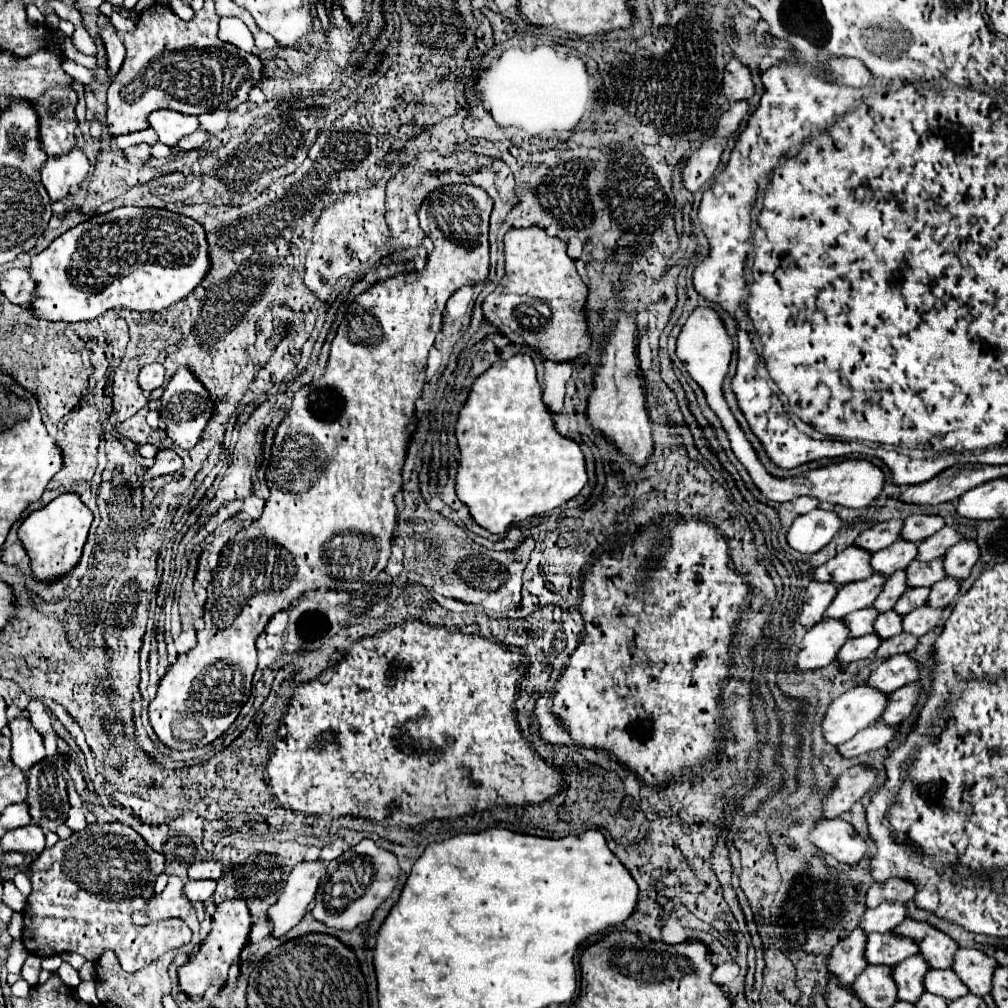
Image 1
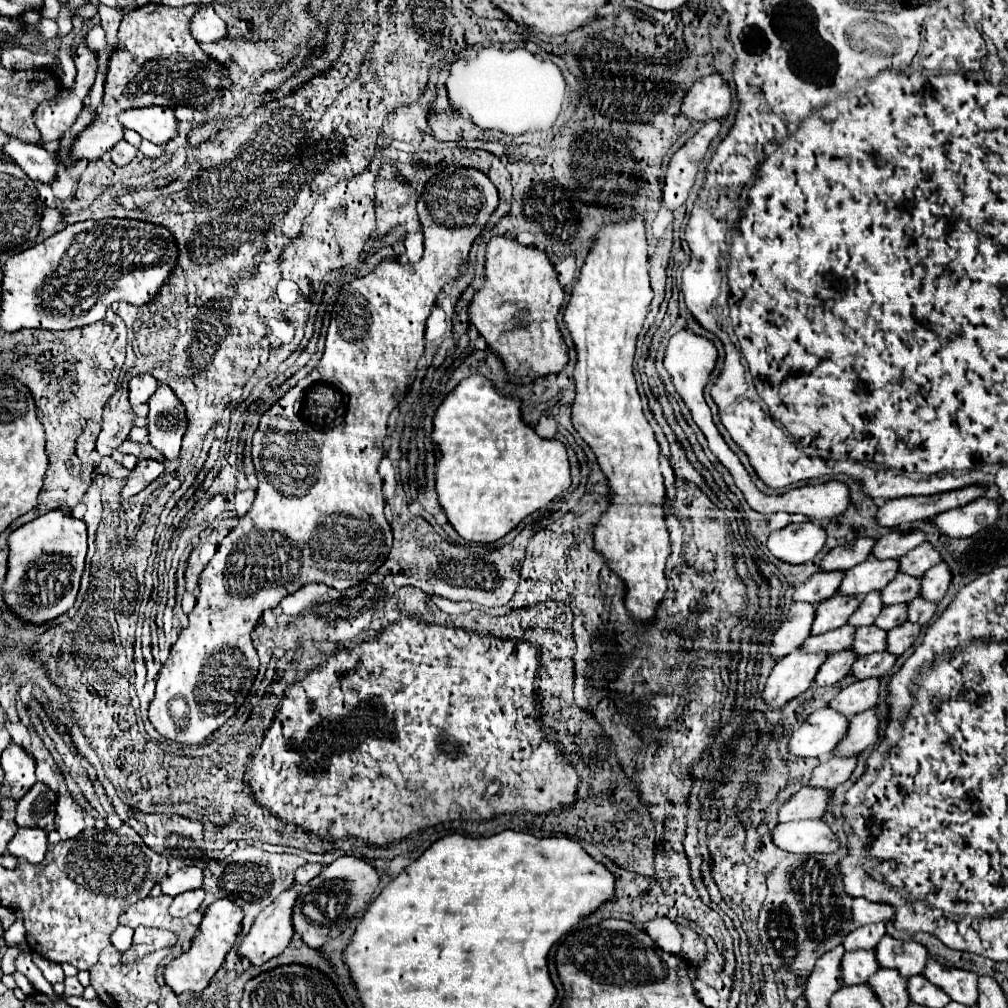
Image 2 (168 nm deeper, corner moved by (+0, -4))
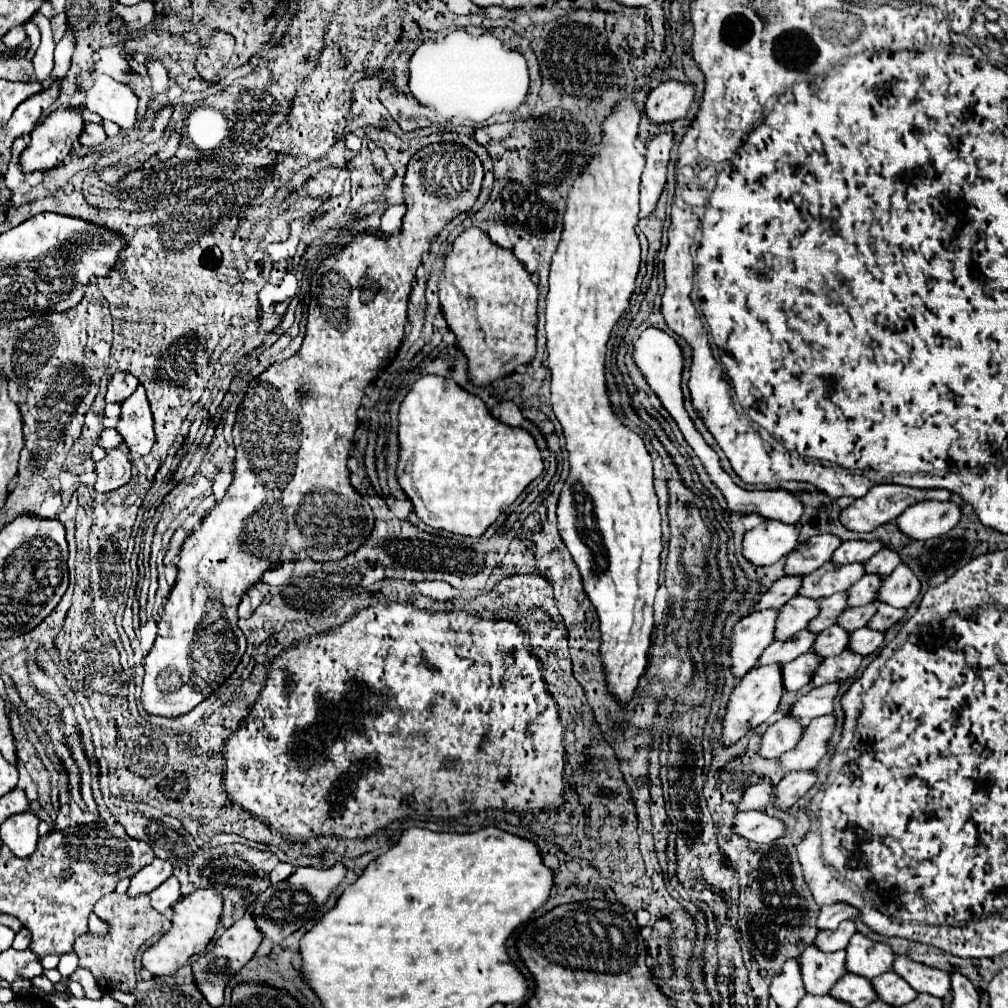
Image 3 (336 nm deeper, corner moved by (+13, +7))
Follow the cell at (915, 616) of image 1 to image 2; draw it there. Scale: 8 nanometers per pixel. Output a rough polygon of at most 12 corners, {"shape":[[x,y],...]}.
{"shape":[[912,622],[888,632],[888,648],[904,654],[918,638],[922,624]]}

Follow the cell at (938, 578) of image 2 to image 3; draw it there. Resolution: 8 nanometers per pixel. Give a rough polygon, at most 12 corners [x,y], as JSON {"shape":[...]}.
{"shape":[[905,565],[881,579],[875,599],[907,609],[919,579]]}

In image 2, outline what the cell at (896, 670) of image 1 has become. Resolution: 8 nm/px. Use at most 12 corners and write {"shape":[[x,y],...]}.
{"shape":[[880,678],[840,690],[828,706],[852,718],[876,706]]}

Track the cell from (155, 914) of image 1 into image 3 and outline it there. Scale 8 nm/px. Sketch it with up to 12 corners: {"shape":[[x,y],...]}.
{"shape":[[109,893],[93,913],[107,935],[73,951],[103,991],[135,987],[133,957],[165,931],[147,895]]}

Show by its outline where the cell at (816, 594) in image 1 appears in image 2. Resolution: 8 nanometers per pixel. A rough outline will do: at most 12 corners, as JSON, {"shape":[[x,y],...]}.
{"shape":[[794,602],[772,640],[776,660],[810,636],[814,604]]}

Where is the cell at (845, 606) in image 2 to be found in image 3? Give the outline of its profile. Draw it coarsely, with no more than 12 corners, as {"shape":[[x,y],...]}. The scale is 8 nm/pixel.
{"shape":[[789,599],[775,619],[775,641],[805,629],[817,599]]}

